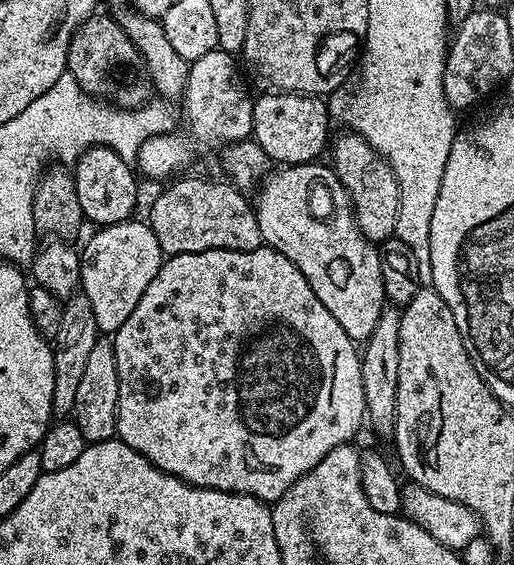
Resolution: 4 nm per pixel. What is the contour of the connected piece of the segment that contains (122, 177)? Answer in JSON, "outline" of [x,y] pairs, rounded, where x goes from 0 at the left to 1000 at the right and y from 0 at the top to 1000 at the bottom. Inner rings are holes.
{"outline":[[[181,258],[177,265],[163,267],[150,287],[142,288],[140,306],[148,326],[148,349],[156,354],[160,384],[169,395],[185,393],[181,398],[196,404],[251,393],[263,384],[270,317],[265,313],[263,296],[247,281],[218,269],[218,262]]]}

